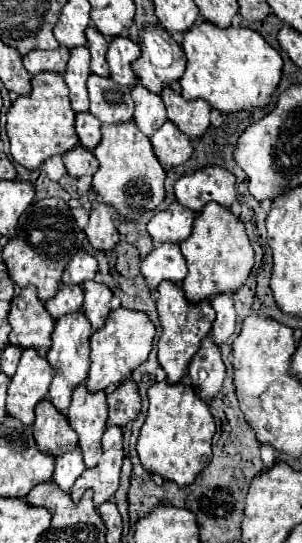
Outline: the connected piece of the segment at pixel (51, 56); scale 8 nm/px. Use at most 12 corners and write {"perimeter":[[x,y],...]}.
{"perimeter":[[35,49],[23,57],[31,75],[65,73],[69,49]]}

